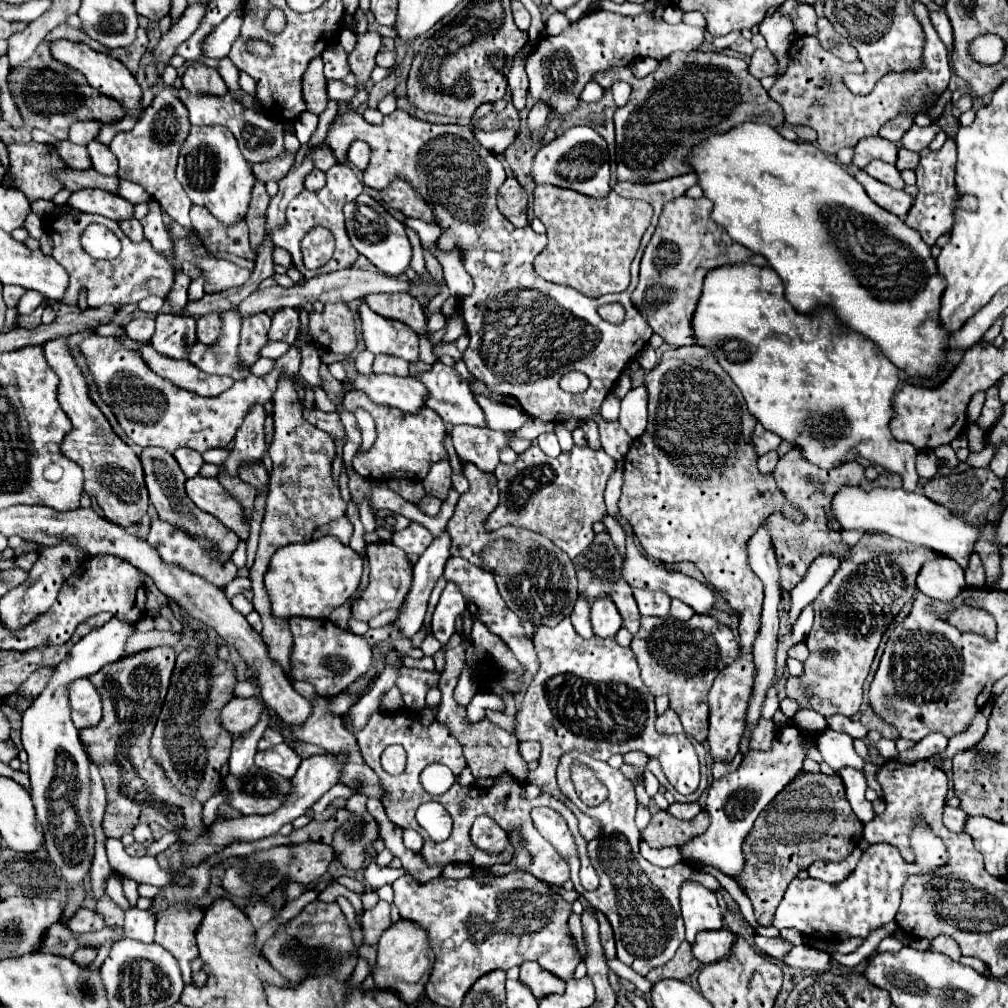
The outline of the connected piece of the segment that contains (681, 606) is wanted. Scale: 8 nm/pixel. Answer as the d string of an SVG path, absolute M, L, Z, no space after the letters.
M672 600L672 606L670 606L670 616L672 618L688 620L688 618L692 618L692 614L694 614L694 610L688 604L684 604L682 600Z

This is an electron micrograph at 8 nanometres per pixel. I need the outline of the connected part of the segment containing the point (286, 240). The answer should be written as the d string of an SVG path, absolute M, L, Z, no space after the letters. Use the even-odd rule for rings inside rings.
M334 164L328 172L326 172L326 186L322 190L302 190L300 196L296 196L288 208L286 208L286 224L280 226L280 228L274 228L272 230L272 242L276 246L282 246L286 248L292 258L294 258L294 266L304 274L304 278L312 278L316 274L324 274L324 272L334 272L334 270L342 270L342 268L350 268L356 258L358 258L358 252L356 248L352 246L352 242L348 240L348 234L346 234L346 226L344 226L344 204L348 204L350 200L354 200L356 196L360 196L362 192L362 182L356 178L356 174L350 170L350 166L346 164ZM314 226L326 226L328 230L332 230L334 238L336 238L336 250L334 250L334 256L330 258L330 262L324 266L324 268L318 268L318 270L308 270L302 262L302 254L300 254L300 240L304 238L304 234L314 228Z

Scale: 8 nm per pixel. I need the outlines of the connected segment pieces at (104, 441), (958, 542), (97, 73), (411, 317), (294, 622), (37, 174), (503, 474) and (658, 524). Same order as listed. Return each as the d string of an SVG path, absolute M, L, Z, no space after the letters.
M60 336L56 340L48 340L42 348L48 366L60 378L58 402L74 424L70 436L66 436L62 442L62 452L80 464L80 468L84 470L84 490L96 498L98 506L104 510L108 520L112 520L118 526L138 524L148 508L148 492L138 456L126 442L120 440L120 436L112 430L106 416L92 402L84 372L76 364L66 338Z
M844 486L832 496L832 514L842 530L874 530L886 532L890 536L902 538L912 544L928 546L936 552L946 554L956 560L962 568L966 568L970 554L974 552L974 542L978 540L978 530L974 526L964 524L956 518L948 508L928 500L924 494L904 492L904 488L872 488L872 492L864 492L862 488Z
M54 40L50 44L50 54L54 60L82 72L86 76L86 80L100 92L100 94L106 94L106 96L112 96L114 100L118 100L126 114L140 114L140 98L142 98L142 90L138 86L138 82L134 80L132 72L116 58L108 56L108 54L102 54L102 52L96 52L92 50L90 46L86 44L78 44L78 42L72 42L72 40Z
M406 292L372 294L372 296L366 296L364 300L380 316L386 316L386 318L392 318L392 320L400 320L400 322L408 324L416 334L428 332L426 330L426 318L422 314L422 304L414 296L410 296Z
M290 618L290 630L294 636L292 646L292 678L310 682L320 696L334 696L344 692L356 678L364 676L372 662L372 650L362 636L344 632L334 626L330 620L308 620L308 618Z
M10 144L8 146L12 162L12 178L16 188L26 194L30 202L34 200L52 200L58 190L62 190L60 182L52 178L52 168L64 168L56 148L52 144Z
M530 446L514 464L498 464L494 474L500 486L500 504L488 516L488 530L498 530L506 524L526 526L562 548L570 558L576 558L594 540L594 522L602 522L606 514L604 488L614 472L616 462L600 448L572 446L572 452L562 452L558 458L546 456L538 446Z
M682 346L662 354L660 364L646 374L648 384L648 428L636 438L624 458L624 486L620 498L620 514L632 524L634 536L644 546L646 554L658 562L672 564L690 560L708 578L708 582L730 602L740 614L740 656L724 668L708 692L708 748L712 760L732 762L738 754L738 742L744 730L748 698L752 694L754 664L752 644L760 626L760 610L764 590L760 578L748 568L748 540L770 512L784 512L800 518L796 510L786 504L772 474L758 470L756 448L752 448L752 428L756 418L748 412L740 388L722 370L710 350L702 346Z

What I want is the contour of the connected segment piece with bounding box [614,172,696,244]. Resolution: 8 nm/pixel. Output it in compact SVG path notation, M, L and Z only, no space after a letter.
M688 172L684 176L676 176L664 182L654 182L654 184L634 184L634 182L616 182L614 190L624 196L624 198L634 198L634 200L644 200L654 208L652 224L644 234L644 244L652 238L654 228L658 224L658 216L662 212L662 206L678 196L682 196L690 186L696 184L696 174Z

